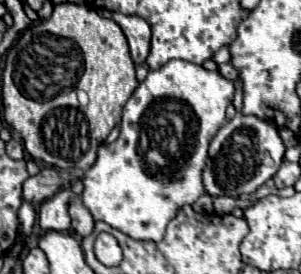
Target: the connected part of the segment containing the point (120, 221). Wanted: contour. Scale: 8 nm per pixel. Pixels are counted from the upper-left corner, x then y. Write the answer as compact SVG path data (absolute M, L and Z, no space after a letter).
M172 60L160 70L150 70L146 80L138 84L124 106L118 140L112 144L102 144L98 148L96 162L82 176L84 192L80 198L92 218L96 222L102 220L110 224L134 240L160 242L168 222L176 218L178 210L186 204L194 204L200 196L206 194L202 184L202 170L208 158L208 144L224 124L224 112L232 104L232 98L234 82L192 62Z

